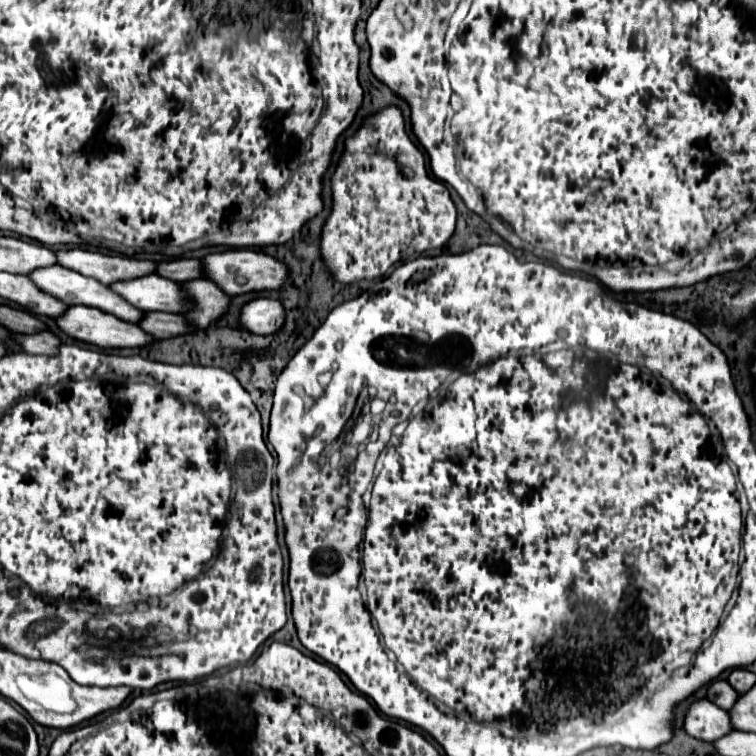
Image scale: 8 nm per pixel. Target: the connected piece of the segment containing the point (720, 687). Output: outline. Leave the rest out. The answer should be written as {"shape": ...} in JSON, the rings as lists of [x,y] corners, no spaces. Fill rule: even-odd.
{"shape":[[[714,681],[706,689],[706,699],[718,705],[720,709],[730,709],[730,703],[738,697],[738,693],[726,681]]]}

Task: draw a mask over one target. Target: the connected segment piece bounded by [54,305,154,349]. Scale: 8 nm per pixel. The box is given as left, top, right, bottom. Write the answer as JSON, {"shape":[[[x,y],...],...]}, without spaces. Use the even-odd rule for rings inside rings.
{"shape":[[[70,305],[62,315],[54,317],[54,321],[66,335],[104,349],[142,347],[154,341],[150,335],[144,335],[144,331],[138,331],[134,323],[86,305]]]}

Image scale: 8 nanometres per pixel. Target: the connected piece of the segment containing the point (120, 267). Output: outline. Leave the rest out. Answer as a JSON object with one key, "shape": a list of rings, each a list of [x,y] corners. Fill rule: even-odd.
{"shape":[[[74,247],[70,251],[56,251],[56,261],[66,269],[74,269],[86,277],[98,279],[104,285],[114,283],[114,279],[134,279],[136,275],[154,273],[152,261],[140,261],[124,255],[106,255],[80,247]]]}

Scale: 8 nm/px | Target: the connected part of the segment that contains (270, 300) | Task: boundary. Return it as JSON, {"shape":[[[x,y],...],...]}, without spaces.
{"shape":[[[258,297],[242,305],[240,327],[256,335],[272,335],[282,327],[282,305],[274,297]]]}

